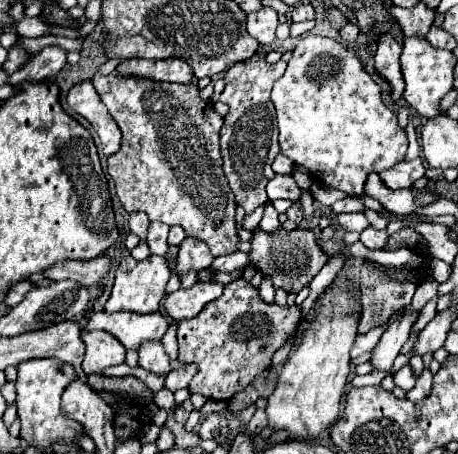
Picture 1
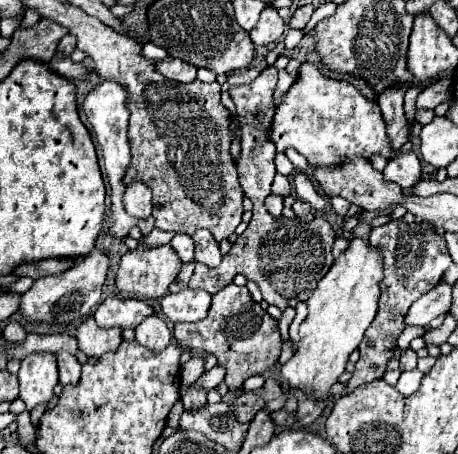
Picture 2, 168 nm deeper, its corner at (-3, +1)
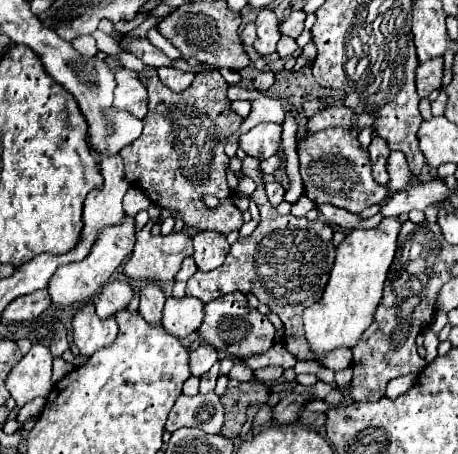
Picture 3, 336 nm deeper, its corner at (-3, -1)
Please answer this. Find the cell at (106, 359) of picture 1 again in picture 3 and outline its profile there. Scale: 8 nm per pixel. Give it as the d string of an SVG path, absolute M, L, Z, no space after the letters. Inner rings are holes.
M86 304L74 316L74 344L80 354L92 356L96 350L110 346L118 338L118 324L114 318L100 320L94 312L94 304Z

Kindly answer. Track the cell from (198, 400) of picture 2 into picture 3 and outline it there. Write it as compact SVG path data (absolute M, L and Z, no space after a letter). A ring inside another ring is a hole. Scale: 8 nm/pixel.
M218 362L200 378L200 394L208 394L208 392L212 392L214 390L214 386L216 386L216 378L218 378Z

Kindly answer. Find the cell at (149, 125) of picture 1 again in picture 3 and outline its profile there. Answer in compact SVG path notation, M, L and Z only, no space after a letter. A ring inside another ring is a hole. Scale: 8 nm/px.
M146 66L142 72L138 72L138 78L140 78L140 82L144 82L144 86L148 90L148 114L142 120L144 132L140 134L140 138L120 150L120 154L124 158L126 180L132 186L142 188L156 206L176 212L184 220L184 224L192 230L214 230L224 236L230 234L232 230L240 230L244 220L242 220L242 212L234 204L234 194L226 180L230 158L224 154L224 146L226 146L226 140L242 124L242 118L230 110L230 100L226 96L228 84L222 78L222 74L218 70L212 70L208 74L196 74L194 82L178 94L168 90L160 82L154 66ZM204 194L216 196L220 200L220 204L216 208L208 208L202 202Z

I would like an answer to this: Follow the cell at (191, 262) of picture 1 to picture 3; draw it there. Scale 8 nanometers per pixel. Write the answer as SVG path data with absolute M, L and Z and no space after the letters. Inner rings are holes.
M206 230L206 232L196 232L192 236L192 240L194 240L194 254L192 256L196 260L198 270L210 272L210 270L216 270L218 266L224 264L224 258L230 250L226 236Z

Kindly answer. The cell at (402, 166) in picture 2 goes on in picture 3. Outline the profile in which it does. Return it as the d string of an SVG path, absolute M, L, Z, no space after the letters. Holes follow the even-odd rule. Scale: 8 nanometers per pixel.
M400 152L390 154L390 158L388 158L388 174L390 174L390 182L388 182L390 192L400 192L410 184L412 174L410 174L408 160L406 160L404 154L400 154Z

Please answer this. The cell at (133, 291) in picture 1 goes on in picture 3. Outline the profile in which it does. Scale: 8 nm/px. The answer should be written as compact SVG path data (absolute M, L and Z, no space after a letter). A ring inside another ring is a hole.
M148 220L148 224L136 234L136 244L132 250L130 260L124 266L124 276L134 282L174 282L174 276L180 270L180 264L186 256L192 254L192 236L188 232L170 232L168 236L152 236L150 226L154 226L158 220Z

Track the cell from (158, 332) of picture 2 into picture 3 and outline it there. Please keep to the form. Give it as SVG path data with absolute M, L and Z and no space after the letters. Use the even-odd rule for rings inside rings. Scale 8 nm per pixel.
M144 284L140 290L140 314L152 326L162 326L162 310L164 310L164 292L156 284Z

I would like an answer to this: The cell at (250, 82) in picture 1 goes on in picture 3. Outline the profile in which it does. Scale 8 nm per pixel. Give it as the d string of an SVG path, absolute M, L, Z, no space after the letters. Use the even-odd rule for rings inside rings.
M246 156L242 162L242 170L244 174L256 180L256 192L252 194L252 200L260 208L260 224L250 236L238 238L231 245L226 262L218 270L212 272L198 270L188 280L186 296L196 296L202 302L210 302L234 290L240 290L244 294L254 292L258 300L270 306L284 322L286 328L284 344L288 352L294 354L298 360L310 360L312 354L308 354L308 342L304 338L302 312L304 308L312 306L312 302L320 300L320 294L324 292L324 286L328 282L328 274L332 270L334 250L336 250L332 244L334 232L322 220L308 222L306 218L296 218L292 214L280 216L266 198L266 190L264 190L266 182L262 178L264 174L260 170L260 158Z

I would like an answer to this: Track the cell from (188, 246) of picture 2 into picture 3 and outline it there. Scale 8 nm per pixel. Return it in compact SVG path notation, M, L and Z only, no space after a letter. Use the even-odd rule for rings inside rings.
M188 256L188 258L184 258L182 268L180 268L180 272L176 274L176 280L188 280L196 270L198 270L198 268L196 268L194 258L192 258L192 256Z

